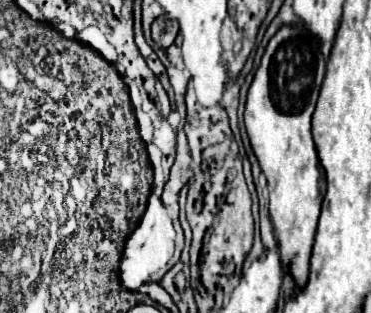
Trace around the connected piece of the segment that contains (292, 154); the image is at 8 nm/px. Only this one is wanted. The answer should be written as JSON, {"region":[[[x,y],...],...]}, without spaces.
{"region":[[[303,23],[283,25],[265,47],[245,107],[249,141],[269,183],[269,215],[281,249],[283,271],[289,271],[299,287],[307,281],[315,225],[325,193],[325,177],[311,135],[311,115],[323,77],[325,57],[319,39]]]}

